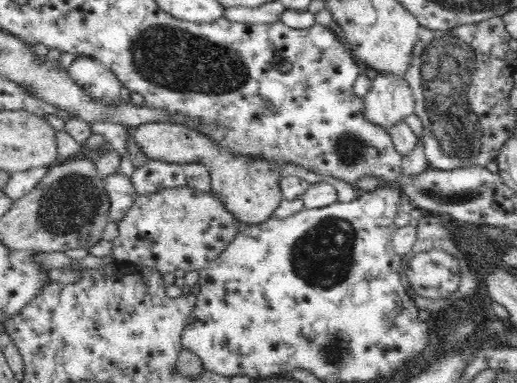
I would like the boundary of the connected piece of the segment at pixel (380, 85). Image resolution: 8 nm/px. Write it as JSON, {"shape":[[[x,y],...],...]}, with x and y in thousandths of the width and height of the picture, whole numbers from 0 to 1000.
{"shape":[[[758,188],[731,191],[720,217],[720,232],[704,256],[704,300],[749,345],[803,287],[801,251],[791,217],[779,198]]]}

